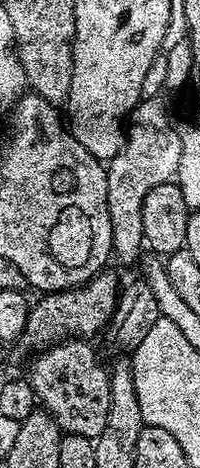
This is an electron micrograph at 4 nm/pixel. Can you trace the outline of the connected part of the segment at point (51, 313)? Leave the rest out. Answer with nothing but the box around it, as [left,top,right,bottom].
[19,272,122,352]

